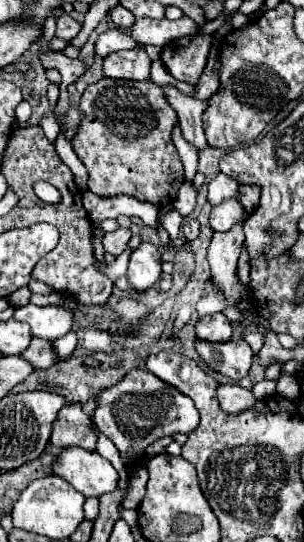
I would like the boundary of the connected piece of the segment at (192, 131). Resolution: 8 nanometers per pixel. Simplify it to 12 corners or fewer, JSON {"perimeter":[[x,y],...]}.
{"perimeter":[[162,86],[178,114],[184,138],[206,148],[202,112],[206,100],[194,100],[174,86]]}

